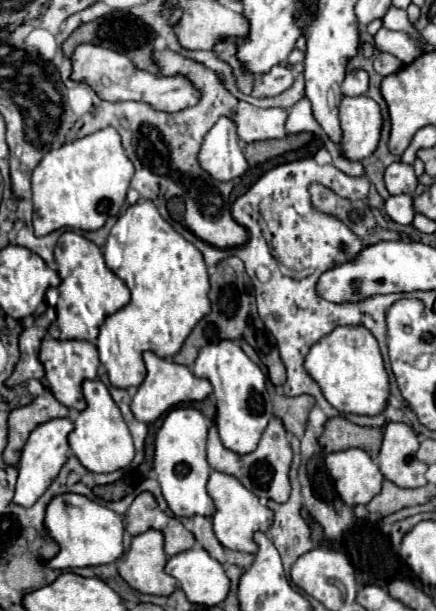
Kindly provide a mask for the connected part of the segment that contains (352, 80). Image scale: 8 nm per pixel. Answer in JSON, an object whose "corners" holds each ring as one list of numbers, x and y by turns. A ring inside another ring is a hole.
{"corners":[[364,69,352,71,346,75,342,83,342,95,364,95,368,91,368,83,370,83,368,71]]}

